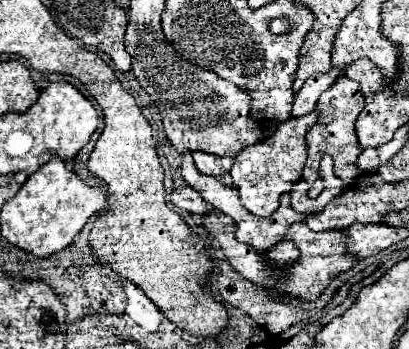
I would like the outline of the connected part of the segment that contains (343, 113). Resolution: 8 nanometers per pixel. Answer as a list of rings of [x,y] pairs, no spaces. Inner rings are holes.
[[[341,78],[337,80],[317,102],[317,112],[319,112],[319,122],[309,130],[307,134],[307,152],[309,158],[305,162],[303,168],[303,180],[307,180],[309,184],[319,182],[319,162],[323,158],[323,154],[329,154],[333,158],[333,172],[337,178],[341,180],[349,180],[359,176],[359,168],[357,168],[357,158],[363,152],[361,144],[357,142],[357,132],[355,132],[355,120],[361,114],[361,88],[357,82],[349,80],[349,78]]]

